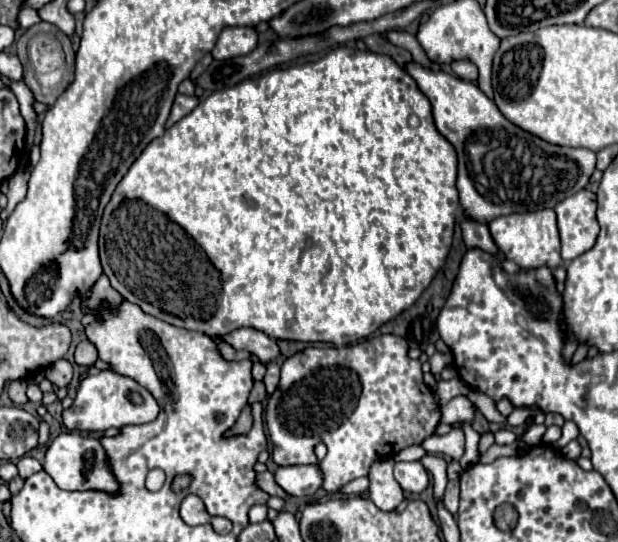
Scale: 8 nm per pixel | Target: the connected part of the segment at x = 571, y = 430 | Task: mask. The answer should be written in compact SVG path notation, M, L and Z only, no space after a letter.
M565 422L563 424L563 436L557 440L557 444L553 444L555 448L563 448L569 440L573 440L573 438L577 438L579 436L579 428L577 428L577 424L575 422Z

